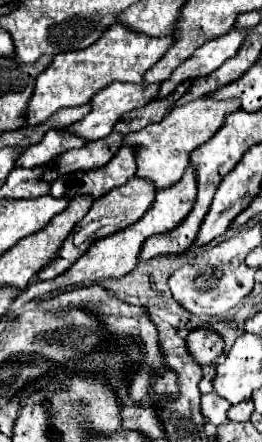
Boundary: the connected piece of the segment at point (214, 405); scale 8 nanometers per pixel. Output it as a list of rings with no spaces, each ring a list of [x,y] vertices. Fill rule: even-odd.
[[[210,392],[210,394],[202,396],[202,414],[214,426],[220,426],[228,420],[226,418],[228,408],[230,408],[230,402],[226,398],[218,396],[216,392]]]

